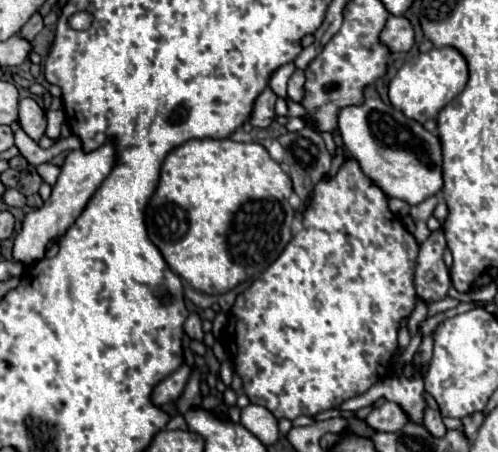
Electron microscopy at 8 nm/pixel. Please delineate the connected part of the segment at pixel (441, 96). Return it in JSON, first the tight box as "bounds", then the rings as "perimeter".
{"bounds":[390,48,468,124],"perimeter":[[[432,48],[426,54],[418,54],[412,62],[406,62],[390,82],[390,102],[396,110],[404,112],[410,120],[424,124],[438,116],[466,86],[468,68],[462,54],[454,48]]]}

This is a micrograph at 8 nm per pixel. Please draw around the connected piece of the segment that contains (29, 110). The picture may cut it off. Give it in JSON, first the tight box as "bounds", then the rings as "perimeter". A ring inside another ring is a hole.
{"bounds":[20,98,46,142],"perimeter":[[[32,98],[20,100],[20,126],[34,142],[38,142],[44,136],[44,132],[46,132],[46,114],[38,106],[36,100],[32,100]]]}

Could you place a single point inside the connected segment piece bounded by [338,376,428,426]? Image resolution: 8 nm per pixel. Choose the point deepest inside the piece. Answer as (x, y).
(409, 394)

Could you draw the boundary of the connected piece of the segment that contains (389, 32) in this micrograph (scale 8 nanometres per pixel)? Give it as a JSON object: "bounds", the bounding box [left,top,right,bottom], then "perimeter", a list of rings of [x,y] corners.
{"bounds":[380,16,414,52],"perimeter":[[[390,16],[384,30],[380,32],[380,42],[390,52],[408,52],[414,44],[412,24],[404,16]]]}

